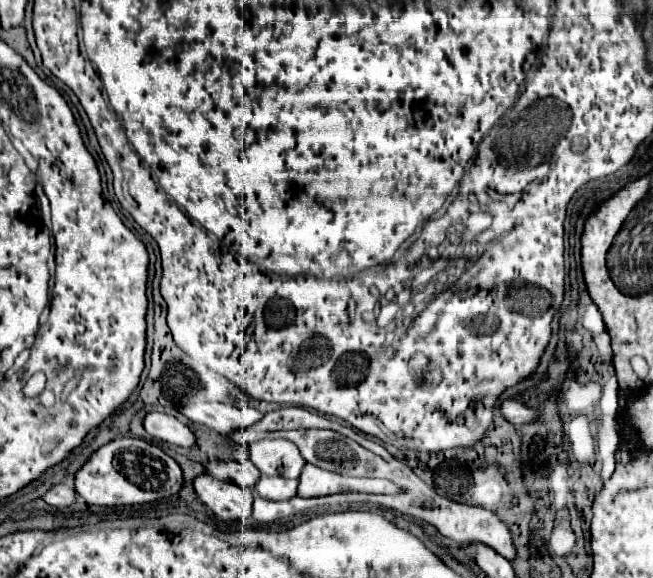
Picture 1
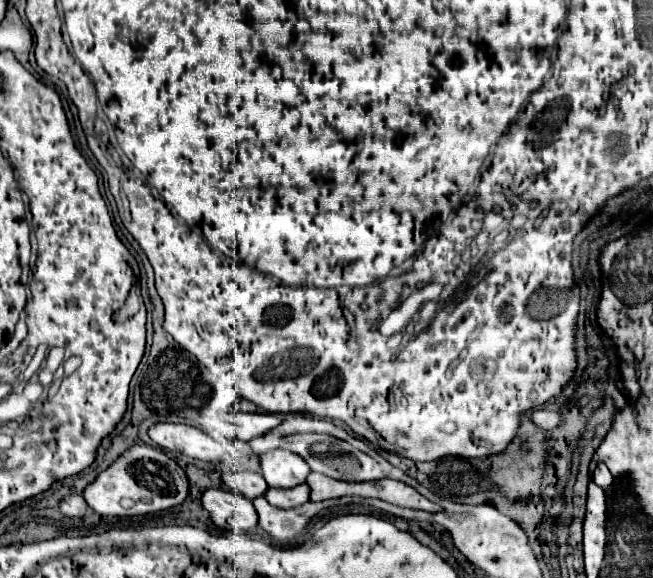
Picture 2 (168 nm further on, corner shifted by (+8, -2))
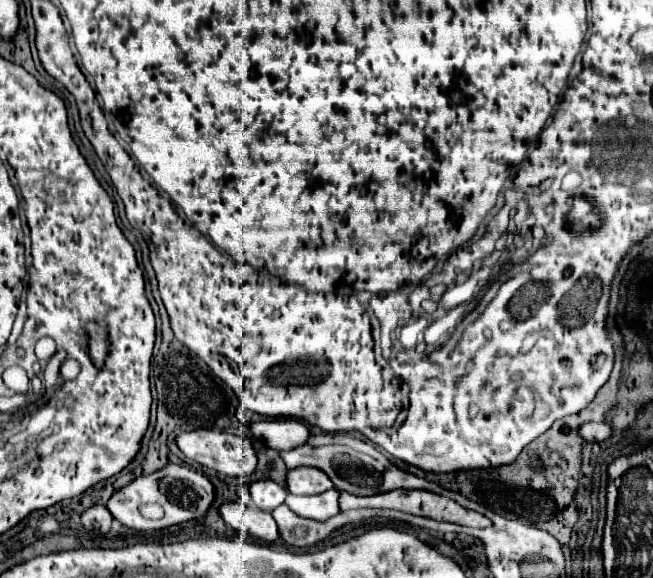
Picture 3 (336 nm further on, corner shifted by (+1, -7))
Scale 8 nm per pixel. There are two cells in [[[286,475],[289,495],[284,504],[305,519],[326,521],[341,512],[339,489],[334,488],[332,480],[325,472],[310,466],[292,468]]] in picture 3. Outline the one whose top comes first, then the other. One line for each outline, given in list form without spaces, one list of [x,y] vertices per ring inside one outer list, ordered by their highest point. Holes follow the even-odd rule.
[[[299,466],[290,469],[287,474],[285,489],[289,494],[312,496],[334,488],[332,480],[321,469]]]
[[[336,488],[312,496],[289,494],[284,500],[284,504],[291,509],[291,512],[300,517],[326,521],[341,512],[339,496],[339,489]]]

